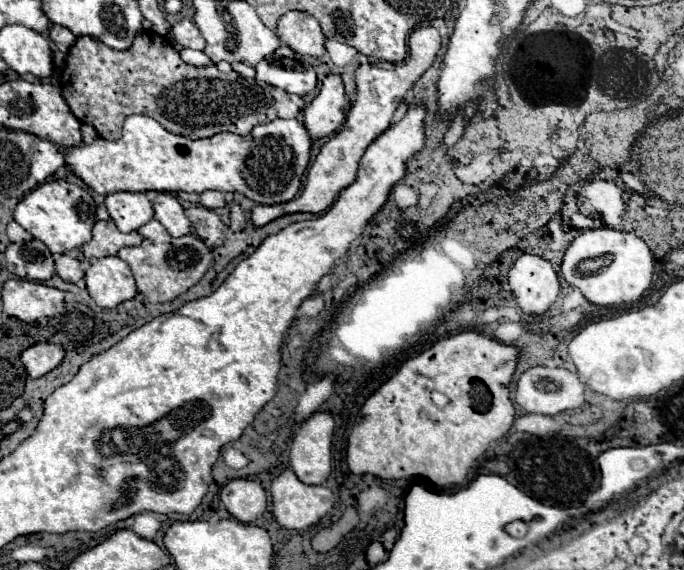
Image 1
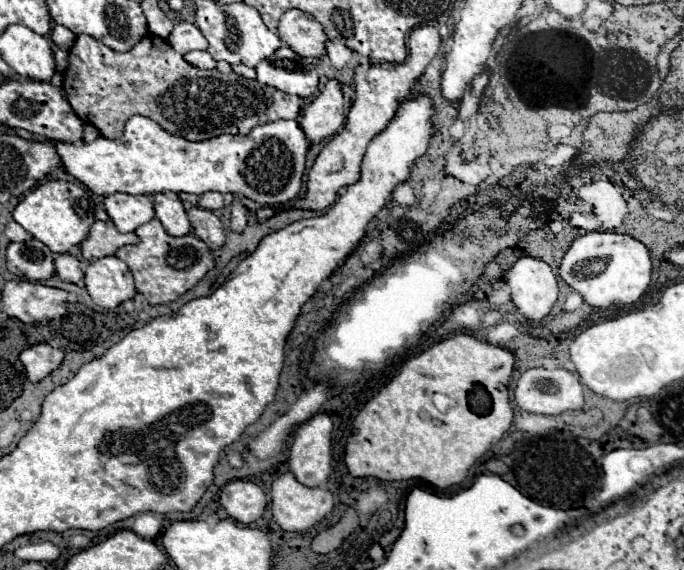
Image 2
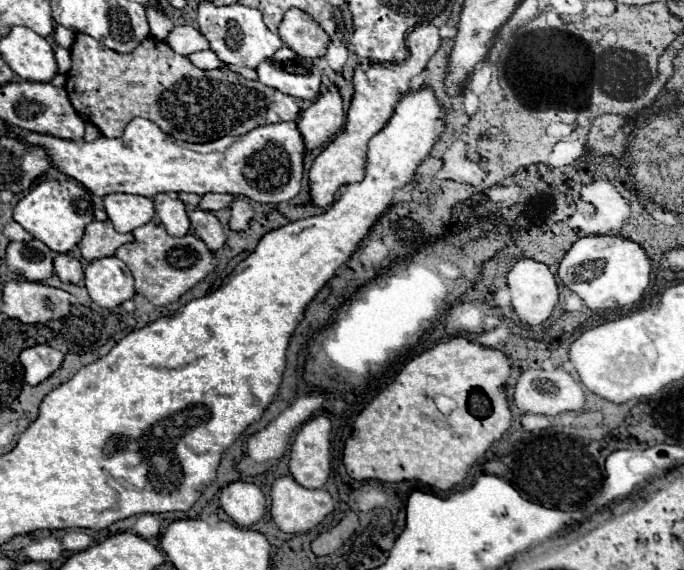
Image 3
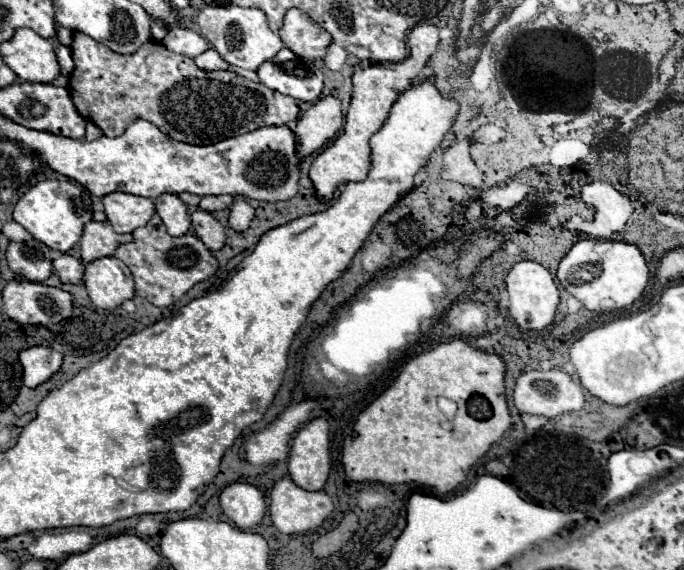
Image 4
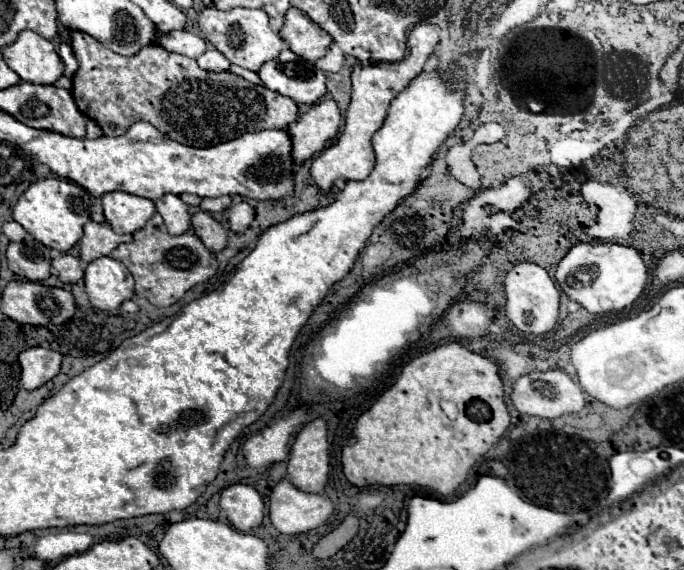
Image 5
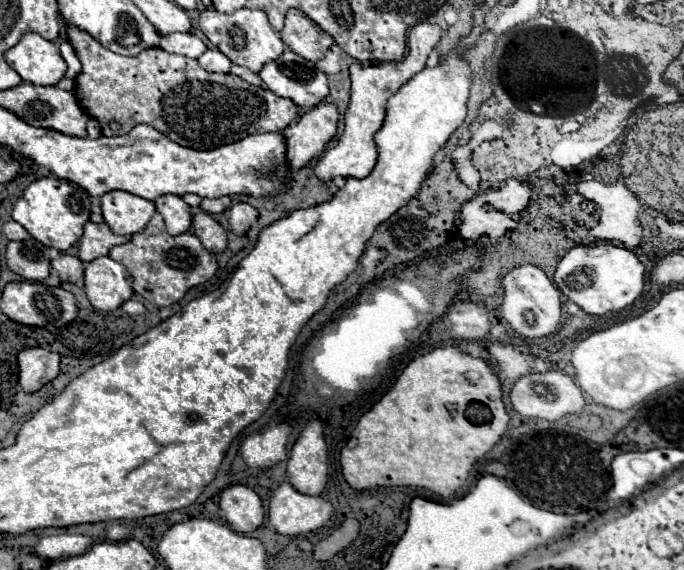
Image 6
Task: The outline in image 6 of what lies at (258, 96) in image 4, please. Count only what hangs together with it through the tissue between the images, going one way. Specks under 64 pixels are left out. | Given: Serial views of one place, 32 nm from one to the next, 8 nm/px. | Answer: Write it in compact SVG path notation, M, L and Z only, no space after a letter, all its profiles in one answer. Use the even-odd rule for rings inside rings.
M72 26L68 28L68 40L74 46L78 60L82 62L82 70L76 76L76 100L82 110L86 108L88 116L100 122L104 136L122 136L132 126L144 122L152 124L158 132L166 134L170 140L182 146L204 150L204 148L216 148L220 144L230 144L232 140L240 140L246 134L284 130L296 118L296 104L290 98L282 98L270 92L268 88L254 86L234 74L206 72L192 58L170 54L164 52L162 48L146 48L132 58L120 56L104 48L98 40L88 36L88 32ZM110 122L118 122L120 128L110 130Z

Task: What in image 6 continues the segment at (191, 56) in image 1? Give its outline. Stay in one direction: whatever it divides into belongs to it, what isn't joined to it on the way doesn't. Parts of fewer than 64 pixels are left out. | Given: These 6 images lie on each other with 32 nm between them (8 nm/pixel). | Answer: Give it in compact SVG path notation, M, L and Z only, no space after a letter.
M210 48L210 50L206 50L200 58L198 58L198 62L200 62L200 66L204 68L204 70L208 70L208 72L228 72L230 70L230 60L220 52L220 50L216 50L216 48Z

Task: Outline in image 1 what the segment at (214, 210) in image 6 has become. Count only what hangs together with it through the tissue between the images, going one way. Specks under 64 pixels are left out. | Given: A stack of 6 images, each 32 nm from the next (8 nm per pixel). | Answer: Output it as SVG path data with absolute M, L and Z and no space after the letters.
M206 190L200 194L200 204L214 210L220 206L226 206L232 200L232 194L228 192L218 192L218 190Z

